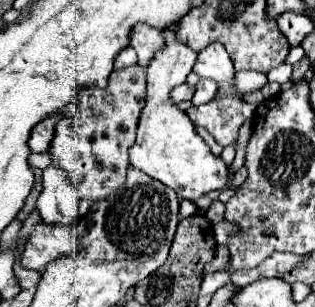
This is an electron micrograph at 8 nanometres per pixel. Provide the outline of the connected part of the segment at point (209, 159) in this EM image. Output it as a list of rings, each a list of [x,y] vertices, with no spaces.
[[[171,25],[165,29],[165,39],[167,45],[163,51],[155,55],[155,59],[149,65],[147,73],[147,99],[145,107],[139,117],[139,127],[137,127],[137,141],[129,149],[129,159],[131,165],[147,173],[149,177],[165,183],[167,187],[175,189],[179,199],[189,199],[197,201],[199,197],[211,193],[211,191],[221,191],[229,183],[229,167],[223,163],[221,157],[213,155],[207,147],[207,143],[197,135],[195,125],[191,119],[177,109],[177,105],[171,101],[169,91],[175,85],[185,83],[187,75],[197,60],[197,53],[191,51],[187,45],[175,39],[173,29],[177,25]]]

